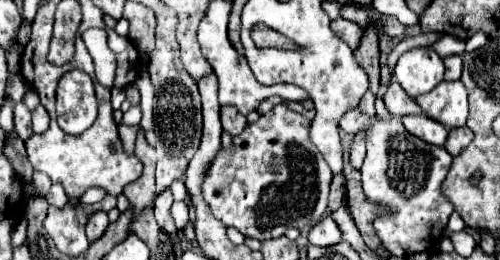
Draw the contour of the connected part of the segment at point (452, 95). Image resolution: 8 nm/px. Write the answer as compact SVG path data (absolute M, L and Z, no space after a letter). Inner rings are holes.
M441 82L431 92L415 98L423 112L447 128L459 128L467 122L467 90L457 82Z

